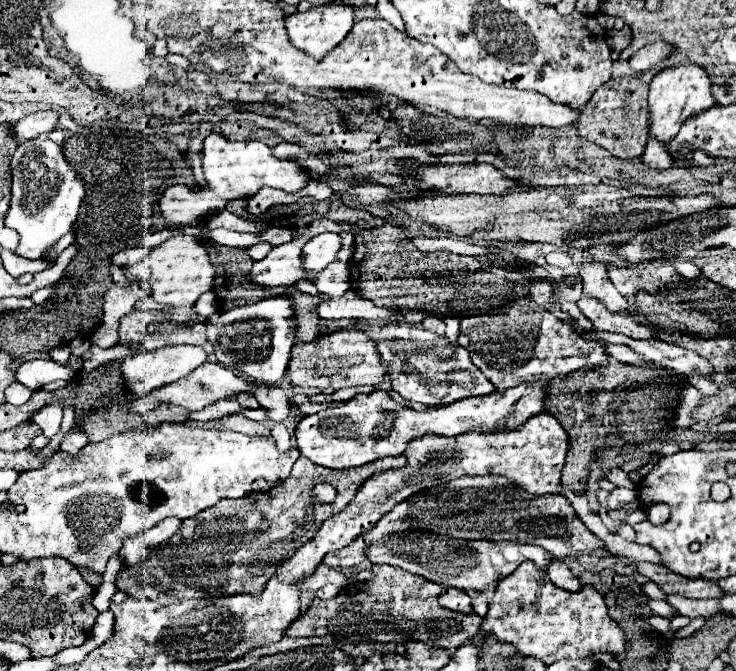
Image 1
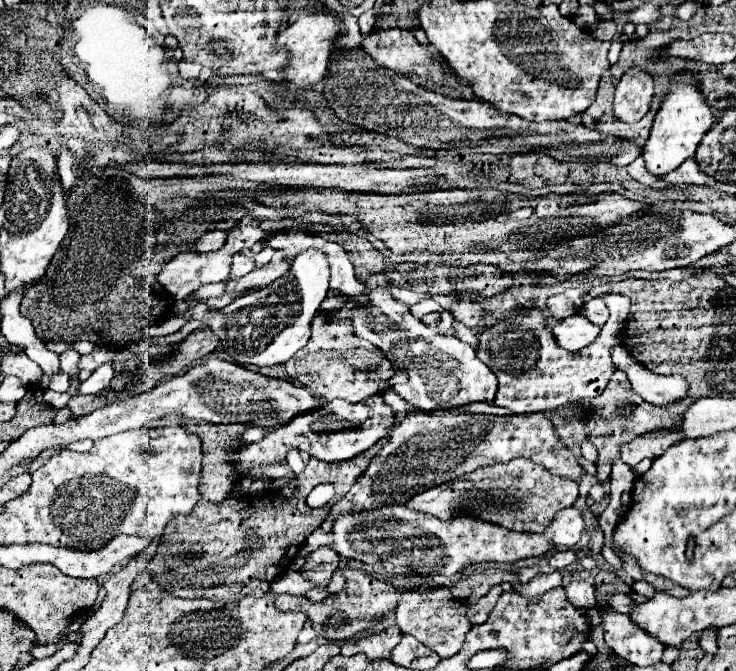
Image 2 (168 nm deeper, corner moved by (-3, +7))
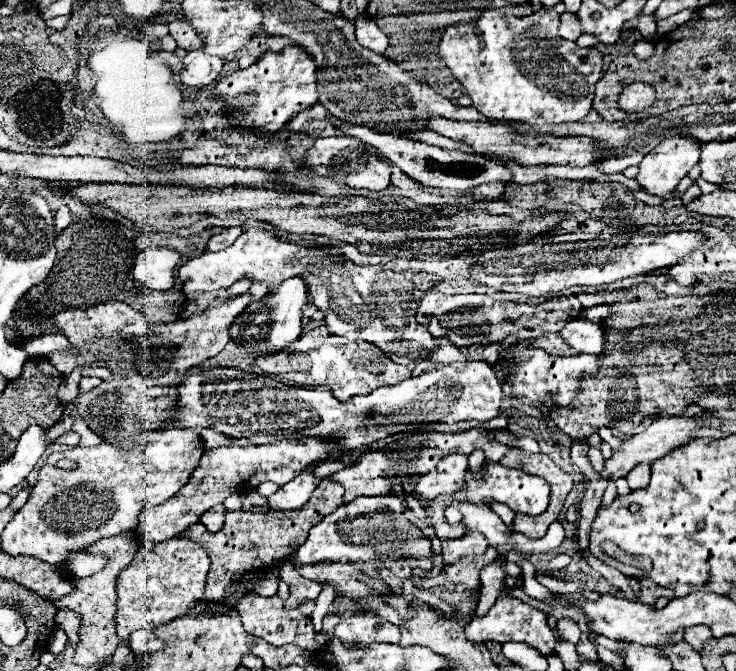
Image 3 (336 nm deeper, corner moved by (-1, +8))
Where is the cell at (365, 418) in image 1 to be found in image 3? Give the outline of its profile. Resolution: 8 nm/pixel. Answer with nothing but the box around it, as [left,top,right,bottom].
[139,438,341,542]

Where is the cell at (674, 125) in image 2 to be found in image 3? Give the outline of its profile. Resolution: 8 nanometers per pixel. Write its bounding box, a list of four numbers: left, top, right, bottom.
[637,136,699,194]

